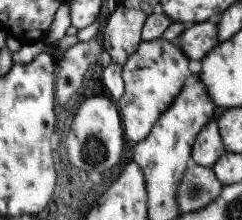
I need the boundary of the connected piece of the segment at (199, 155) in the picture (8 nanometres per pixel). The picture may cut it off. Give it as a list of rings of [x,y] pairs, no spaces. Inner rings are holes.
[[[209,121],[195,137],[190,154],[191,163],[211,168],[223,153],[224,148],[217,125]]]

